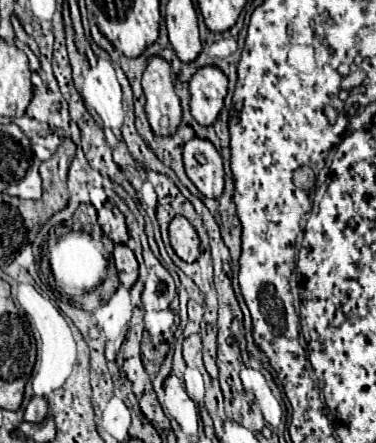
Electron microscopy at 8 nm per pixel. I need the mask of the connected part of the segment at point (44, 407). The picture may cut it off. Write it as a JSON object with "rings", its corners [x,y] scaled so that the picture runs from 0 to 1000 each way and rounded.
{"rings":[[[85,896],[74,919],[69,919],[69,937],[64,937],[64,950],[80,950],[80,955],[106,955],[117,950],[128,937],[128,910],[117,896]]]}

